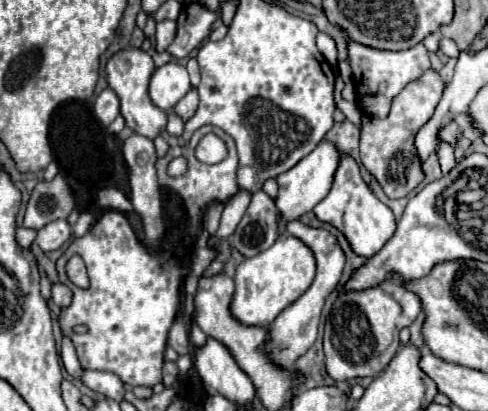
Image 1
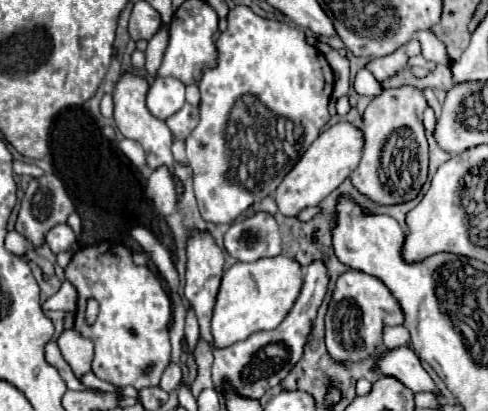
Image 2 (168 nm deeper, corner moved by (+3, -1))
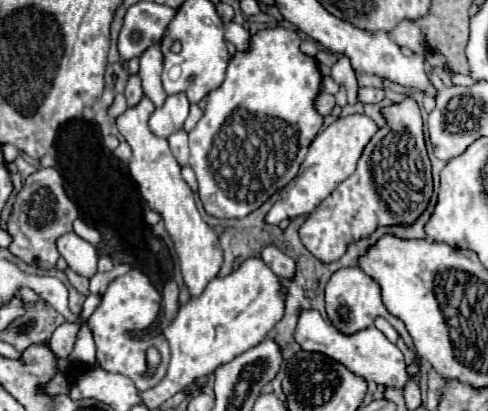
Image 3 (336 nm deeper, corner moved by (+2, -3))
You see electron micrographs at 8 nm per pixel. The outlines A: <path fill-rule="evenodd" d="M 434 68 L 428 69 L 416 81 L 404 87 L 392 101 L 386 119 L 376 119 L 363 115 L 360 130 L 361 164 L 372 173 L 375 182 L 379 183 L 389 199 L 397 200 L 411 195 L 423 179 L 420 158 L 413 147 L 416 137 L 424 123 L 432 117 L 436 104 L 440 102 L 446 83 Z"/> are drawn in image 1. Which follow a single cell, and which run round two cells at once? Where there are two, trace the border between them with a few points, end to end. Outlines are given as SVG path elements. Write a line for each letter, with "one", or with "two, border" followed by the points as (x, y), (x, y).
A: one

